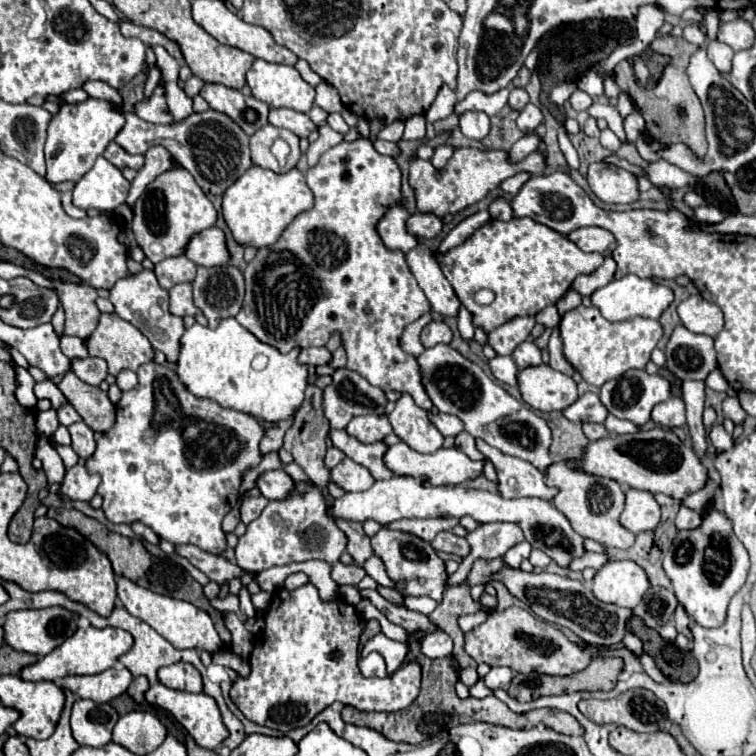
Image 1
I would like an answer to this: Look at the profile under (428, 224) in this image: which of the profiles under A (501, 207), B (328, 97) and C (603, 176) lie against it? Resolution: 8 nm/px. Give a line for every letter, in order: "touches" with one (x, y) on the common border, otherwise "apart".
A: apart
B: apart
C: apart

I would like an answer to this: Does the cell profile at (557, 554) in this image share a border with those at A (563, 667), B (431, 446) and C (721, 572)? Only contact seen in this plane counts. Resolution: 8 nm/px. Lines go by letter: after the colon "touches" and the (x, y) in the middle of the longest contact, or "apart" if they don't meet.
A: apart
B: apart
C: apart

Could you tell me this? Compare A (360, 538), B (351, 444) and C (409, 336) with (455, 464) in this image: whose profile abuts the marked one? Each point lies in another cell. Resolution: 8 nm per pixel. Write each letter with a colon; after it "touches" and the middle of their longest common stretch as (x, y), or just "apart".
A: apart
B: touches (384, 462)
C: apart

